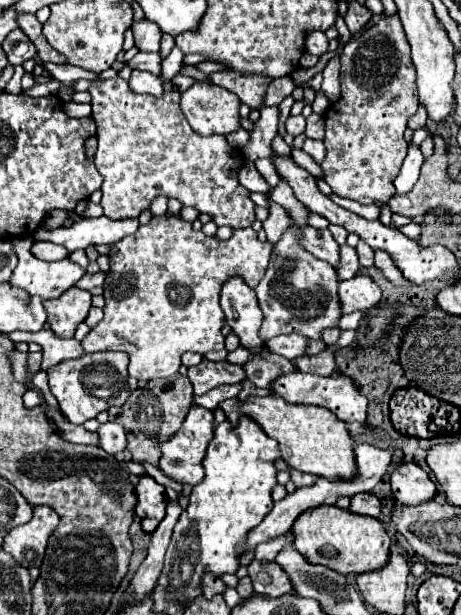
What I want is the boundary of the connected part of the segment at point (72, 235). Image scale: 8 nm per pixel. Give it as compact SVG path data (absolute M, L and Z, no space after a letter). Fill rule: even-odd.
M106 216L100 218L84 218L74 222L72 226L62 226L56 230L46 230L40 228L34 234L34 240L38 242L56 242L66 246L68 252L84 250L88 246L96 244L112 244L118 242L120 238L134 234L138 230L138 220L110 220Z

